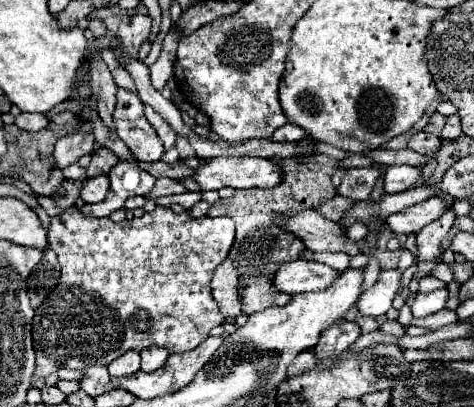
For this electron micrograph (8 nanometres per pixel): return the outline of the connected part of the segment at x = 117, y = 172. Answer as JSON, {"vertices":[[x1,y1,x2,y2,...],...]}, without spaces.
{"vertices":[[119,159,119,163,109,171,109,177,111,177,111,187,109,187,107,197,101,203,85,205,81,209,85,215,109,217,113,211,123,207,127,197,145,195,155,185,155,177,139,169,135,161,125,161,125,159]]}

